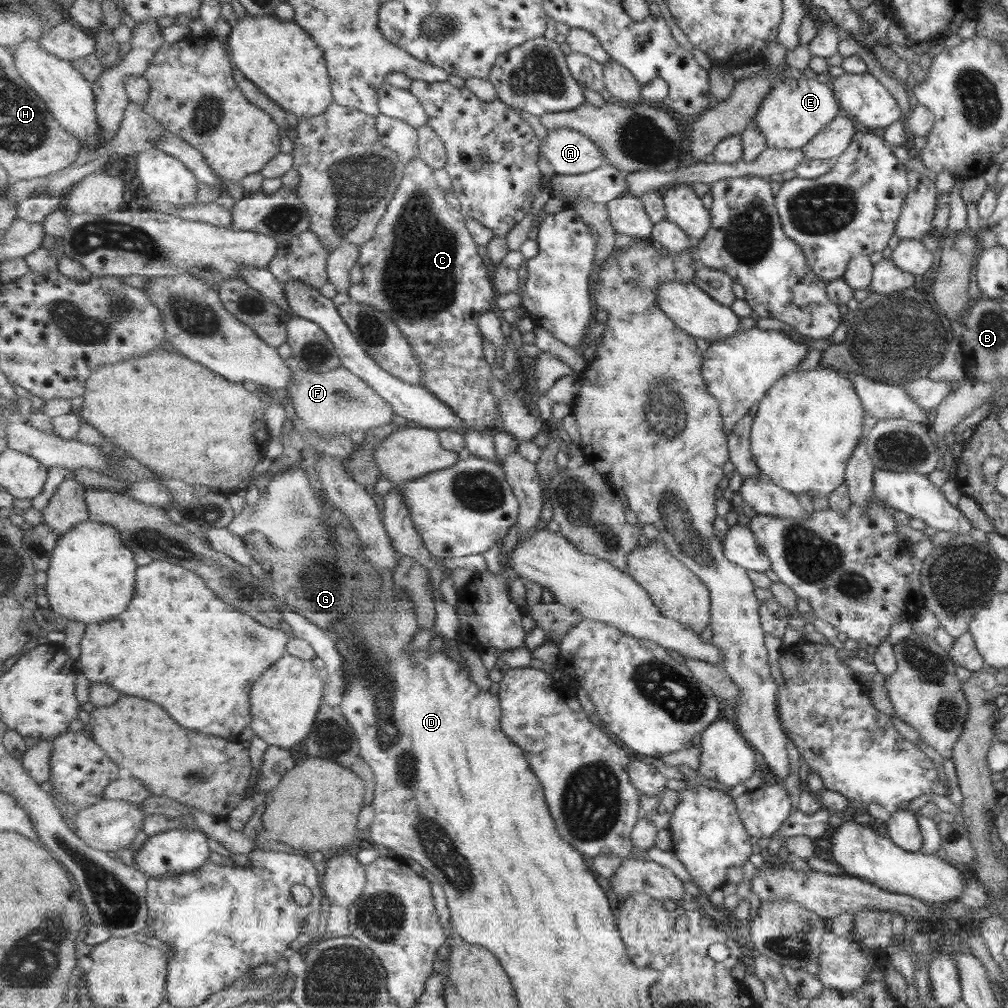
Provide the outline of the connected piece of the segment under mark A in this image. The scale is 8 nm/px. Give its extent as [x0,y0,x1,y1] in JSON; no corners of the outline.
[541,128,607,175]

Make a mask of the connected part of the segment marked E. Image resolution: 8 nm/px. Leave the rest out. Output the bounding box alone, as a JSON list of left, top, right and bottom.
[752,78,841,150]

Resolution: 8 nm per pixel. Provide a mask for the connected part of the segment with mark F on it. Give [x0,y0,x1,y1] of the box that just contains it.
[287,359,397,438]

